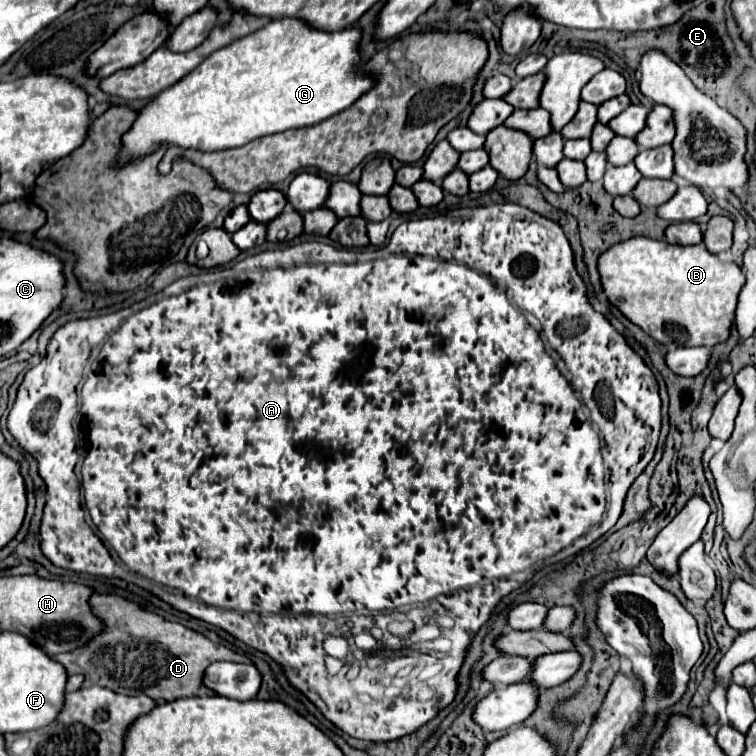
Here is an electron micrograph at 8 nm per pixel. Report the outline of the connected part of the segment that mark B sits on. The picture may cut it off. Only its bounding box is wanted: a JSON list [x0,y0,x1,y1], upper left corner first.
[597,237,745,349]

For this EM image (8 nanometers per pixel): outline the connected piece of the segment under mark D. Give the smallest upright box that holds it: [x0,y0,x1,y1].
[51,593,249,703]

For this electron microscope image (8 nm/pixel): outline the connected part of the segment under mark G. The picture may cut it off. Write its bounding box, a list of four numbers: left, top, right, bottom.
[115,19,375,169]

